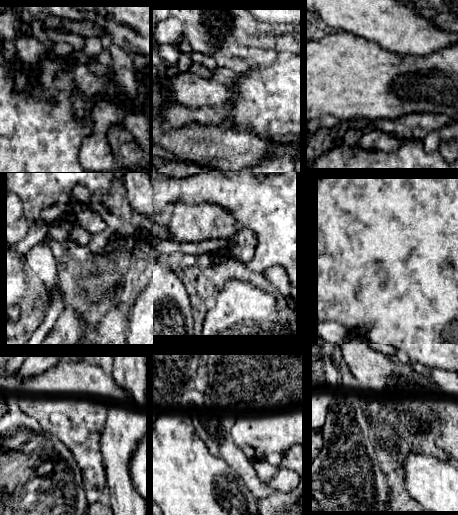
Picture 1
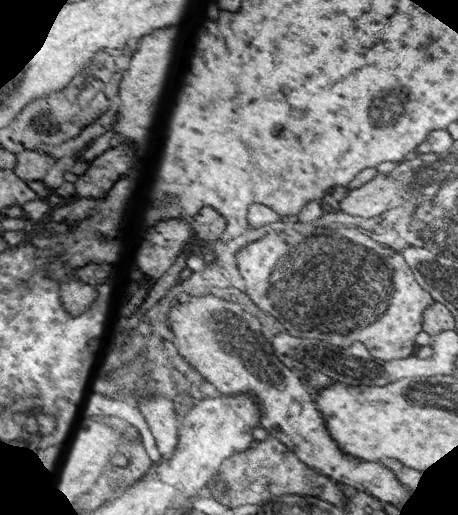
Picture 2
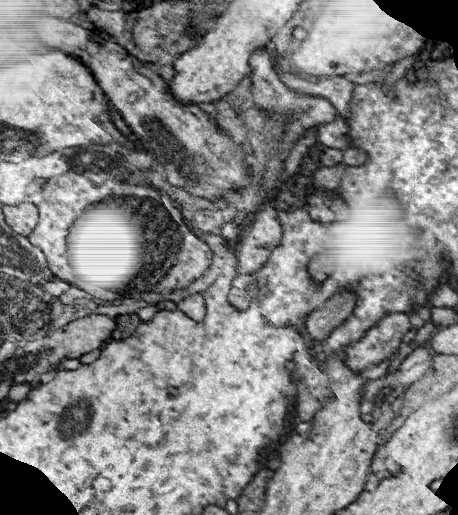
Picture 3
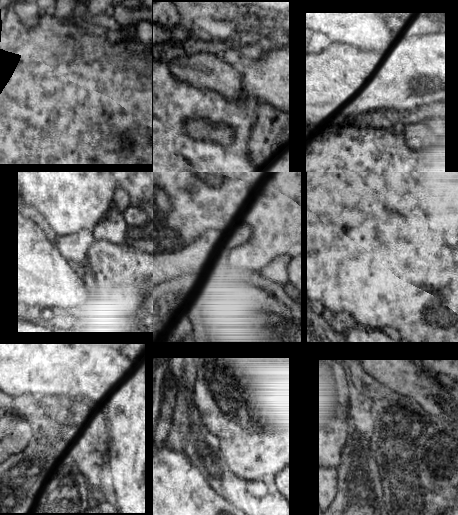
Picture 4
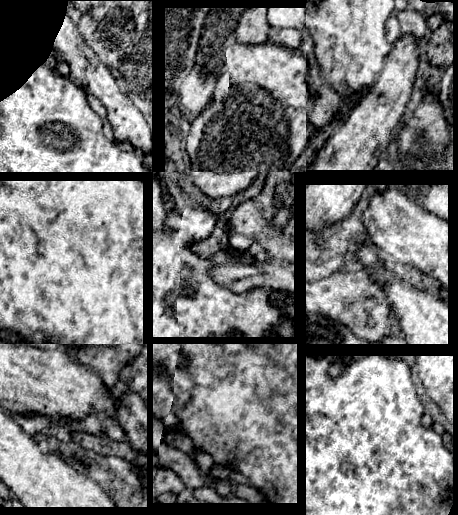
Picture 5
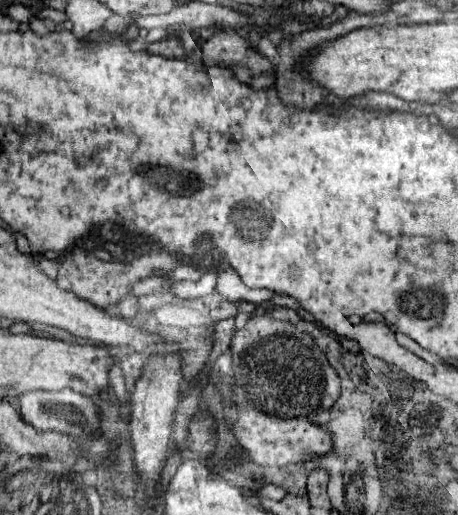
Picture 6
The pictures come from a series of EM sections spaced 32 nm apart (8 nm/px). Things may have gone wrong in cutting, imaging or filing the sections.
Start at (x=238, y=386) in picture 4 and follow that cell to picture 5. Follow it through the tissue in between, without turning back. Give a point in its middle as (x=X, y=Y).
(x=249, y=122)

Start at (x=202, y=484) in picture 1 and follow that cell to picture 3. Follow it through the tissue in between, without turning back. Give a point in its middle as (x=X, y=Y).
(x=27, y=111)

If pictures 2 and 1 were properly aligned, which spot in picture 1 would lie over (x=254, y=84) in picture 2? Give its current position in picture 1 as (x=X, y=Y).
(x=406, y=223)

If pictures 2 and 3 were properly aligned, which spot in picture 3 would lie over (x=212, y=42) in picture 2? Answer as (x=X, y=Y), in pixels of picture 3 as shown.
(x=230, y=472)

